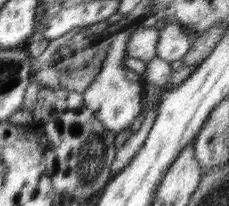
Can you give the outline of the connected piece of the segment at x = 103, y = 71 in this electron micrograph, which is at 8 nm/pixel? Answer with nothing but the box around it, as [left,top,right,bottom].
[83,24,145,133]

